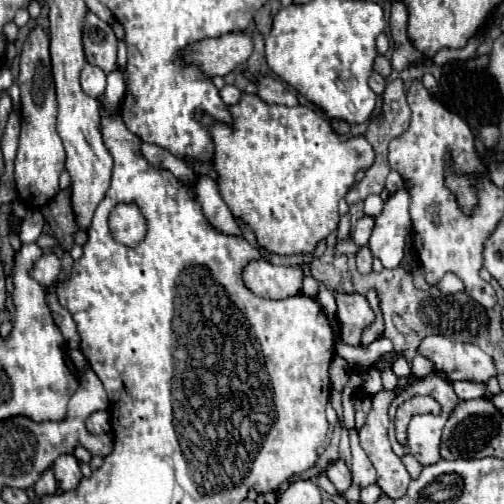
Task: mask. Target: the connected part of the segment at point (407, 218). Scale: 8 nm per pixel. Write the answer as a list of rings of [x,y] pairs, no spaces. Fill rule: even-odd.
[[[407,182],[389,196],[383,212],[375,218],[375,226],[369,238],[369,250],[377,256],[385,268],[397,268],[403,260],[405,244],[411,230],[411,194]]]

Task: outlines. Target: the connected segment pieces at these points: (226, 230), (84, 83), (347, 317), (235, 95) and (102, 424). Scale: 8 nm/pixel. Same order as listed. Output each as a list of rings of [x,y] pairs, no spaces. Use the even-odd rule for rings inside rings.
[[[199,176],[199,184],[197,184],[197,202],[203,208],[203,214],[207,216],[207,222],[217,230],[223,232],[227,236],[243,236],[237,220],[233,218],[233,214],[229,212],[227,204],[223,202],[223,198],[219,196],[217,184],[209,178],[209,176]]]
[[[85,64],[85,68],[81,70],[81,88],[85,94],[99,98],[105,92],[105,82],[107,82],[107,76],[101,68],[93,64]]]
[[[333,292],[337,300],[337,320],[341,324],[341,340],[347,344],[359,344],[363,330],[373,324],[375,312],[367,298],[355,292]]]
[[[225,86],[225,88],[221,88],[219,90],[219,94],[221,94],[221,100],[225,102],[225,104],[237,104],[239,102],[239,98],[241,98],[241,90],[239,88],[235,88],[235,86]]]
[[[95,412],[87,418],[87,430],[93,434],[107,434],[111,430],[109,412]]]

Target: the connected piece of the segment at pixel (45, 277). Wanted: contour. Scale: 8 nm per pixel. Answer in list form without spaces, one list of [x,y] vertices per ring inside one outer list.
[[[45,252],[45,254],[37,260],[31,276],[35,276],[35,280],[39,280],[41,286],[51,286],[51,284],[57,280],[59,272],[61,272],[61,262],[59,262],[57,254]]]

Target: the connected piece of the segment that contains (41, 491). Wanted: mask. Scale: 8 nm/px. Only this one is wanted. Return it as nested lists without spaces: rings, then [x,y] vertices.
[[[47,470],[39,480],[37,480],[37,484],[35,484],[35,494],[37,496],[45,496],[45,494],[55,494],[55,490],[57,490],[57,482],[55,482],[55,478],[53,478],[53,472],[51,470]]]

